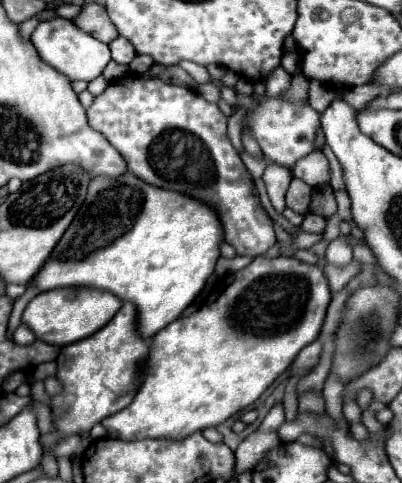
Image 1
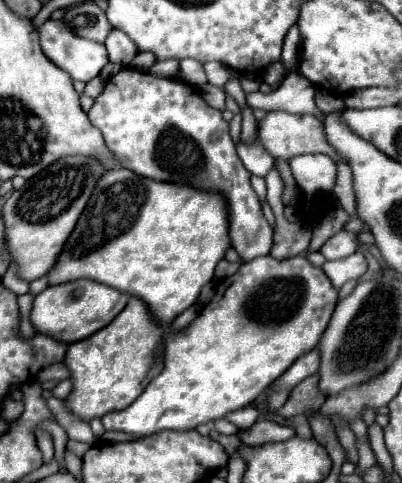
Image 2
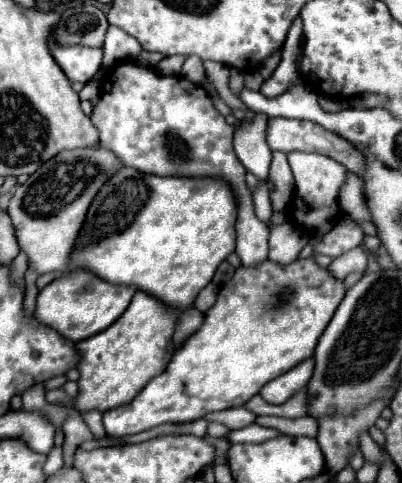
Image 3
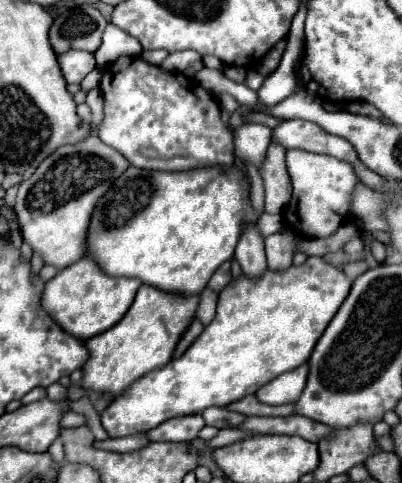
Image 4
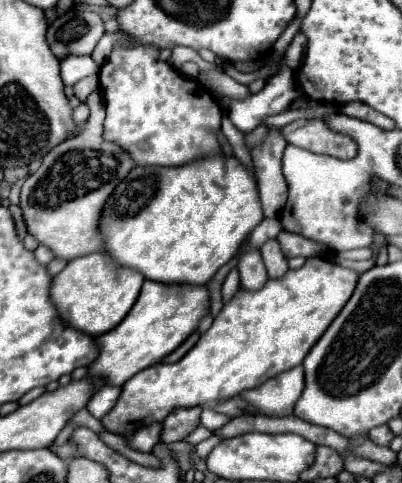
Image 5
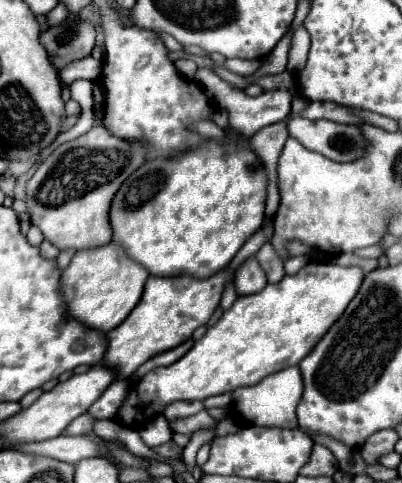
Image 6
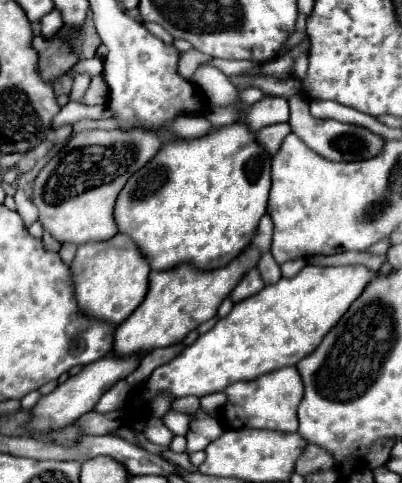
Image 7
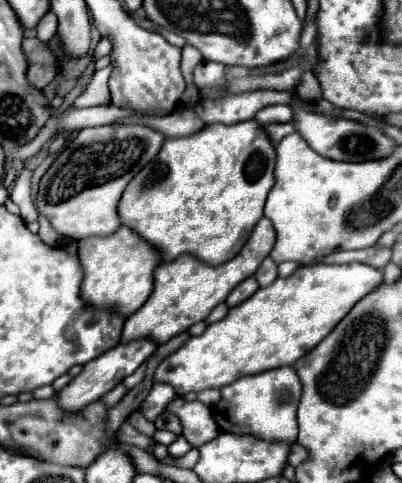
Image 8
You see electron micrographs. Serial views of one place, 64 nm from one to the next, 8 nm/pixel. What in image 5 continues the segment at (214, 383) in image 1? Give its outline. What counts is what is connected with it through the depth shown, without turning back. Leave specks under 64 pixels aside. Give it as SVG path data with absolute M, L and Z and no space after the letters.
M308 258L302 268L288 270L280 280L268 280L264 288L256 292L238 290L236 296L228 304L224 304L222 312L214 318L210 330L200 336L196 346L182 360L174 364L150 366L124 384L118 404L110 414L102 418L104 426L114 434L133 433L148 426L150 422L162 422L170 414L170 410L178 406L188 408L228 400L248 388L256 388L258 384L276 376L278 372L302 364L304 356L320 340L322 332L332 324L332 320L340 314L344 304L354 294L358 278L358 272L342 268L340 264L326 262L322 258Z

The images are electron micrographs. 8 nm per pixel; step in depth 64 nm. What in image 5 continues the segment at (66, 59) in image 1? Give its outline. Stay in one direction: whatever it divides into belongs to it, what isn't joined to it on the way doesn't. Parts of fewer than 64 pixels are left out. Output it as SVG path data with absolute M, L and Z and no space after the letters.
M72 56L72 58L60 62L60 76L66 86L72 86L78 80L96 74L98 68L100 66L90 56Z

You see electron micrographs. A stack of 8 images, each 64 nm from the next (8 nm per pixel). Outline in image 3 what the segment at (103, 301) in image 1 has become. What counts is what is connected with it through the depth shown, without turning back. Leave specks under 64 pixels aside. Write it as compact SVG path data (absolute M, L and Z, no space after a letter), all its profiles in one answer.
M88 270L66 272L40 290L34 314L42 324L48 324L50 328L58 330L68 340L72 338L74 342L80 342L106 330L112 322L116 322L128 308L134 292L136 286L108 284L106 280L98 278Z

